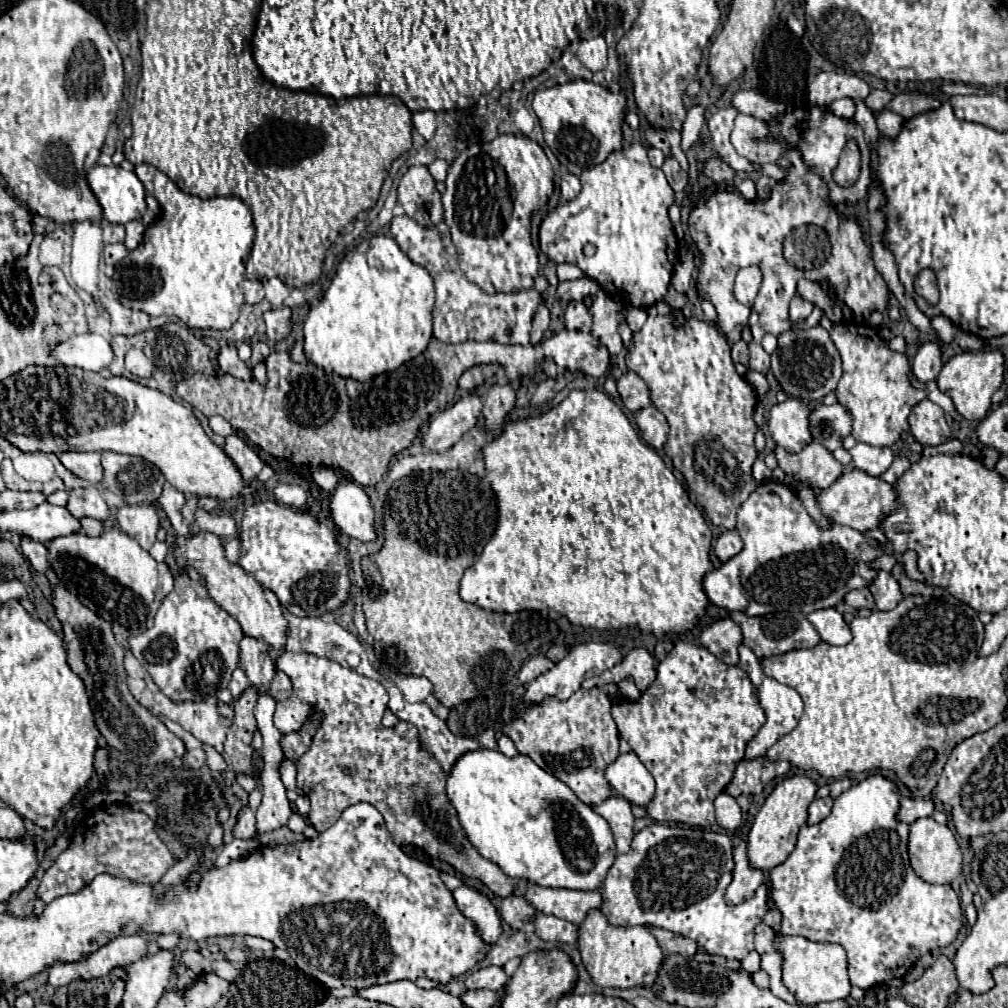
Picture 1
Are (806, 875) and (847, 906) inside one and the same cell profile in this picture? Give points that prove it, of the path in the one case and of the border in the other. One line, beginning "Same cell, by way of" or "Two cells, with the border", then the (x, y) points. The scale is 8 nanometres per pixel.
Same cell, by way of (827, 890)

